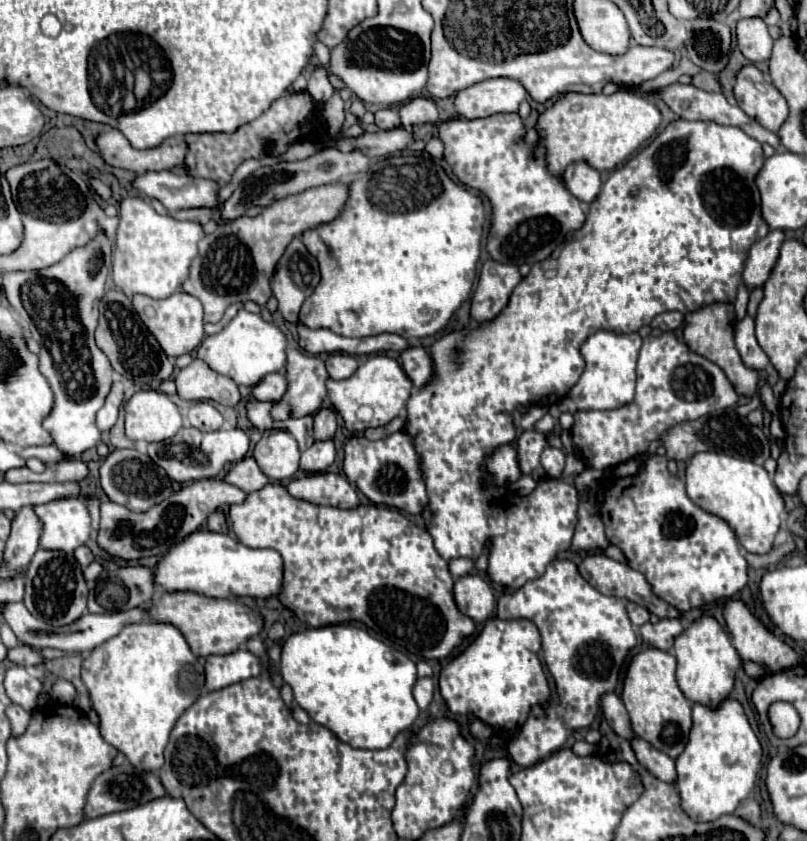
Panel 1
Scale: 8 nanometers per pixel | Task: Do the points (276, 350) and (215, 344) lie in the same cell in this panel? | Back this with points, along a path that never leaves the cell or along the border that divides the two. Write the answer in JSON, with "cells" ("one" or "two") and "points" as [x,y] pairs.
{"cells":"one","points":[[240,347]]}

